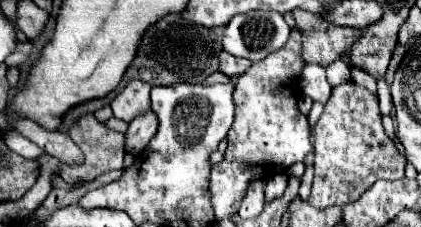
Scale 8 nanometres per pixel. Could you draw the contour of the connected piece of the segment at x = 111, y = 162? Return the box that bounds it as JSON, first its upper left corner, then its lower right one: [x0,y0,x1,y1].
[59,113,125,183]

